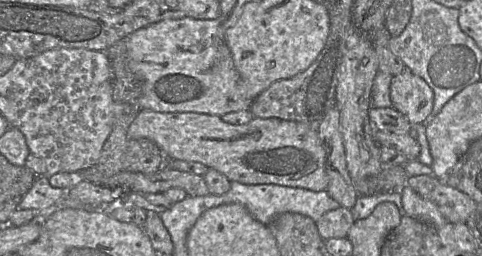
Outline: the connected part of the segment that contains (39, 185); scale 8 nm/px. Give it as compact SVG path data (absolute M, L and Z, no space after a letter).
M36 175L33 186L23 197L18 209L32 209L39 214L46 214L60 205L66 191L52 187L43 175Z

